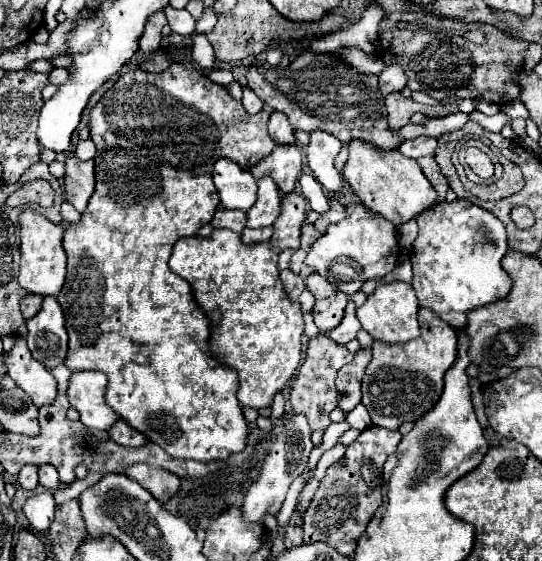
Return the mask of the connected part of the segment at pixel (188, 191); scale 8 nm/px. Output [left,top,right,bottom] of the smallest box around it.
[58,62,274,462]

